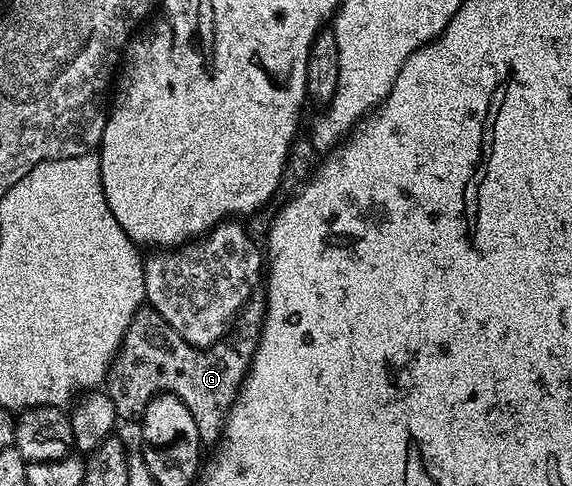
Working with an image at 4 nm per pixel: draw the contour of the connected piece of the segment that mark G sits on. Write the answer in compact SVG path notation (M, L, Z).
M256 292L244 305L232 326L232 339L217 342L214 346L199 348L188 344L155 310L143 308L136 312L128 332L118 349L118 355L106 373L104 393L112 400L119 419L141 419L148 404L158 394L175 394L192 412L196 428L203 443L219 441L226 418L235 400L242 381L250 370L250 361L262 335L266 319L266 295Z

